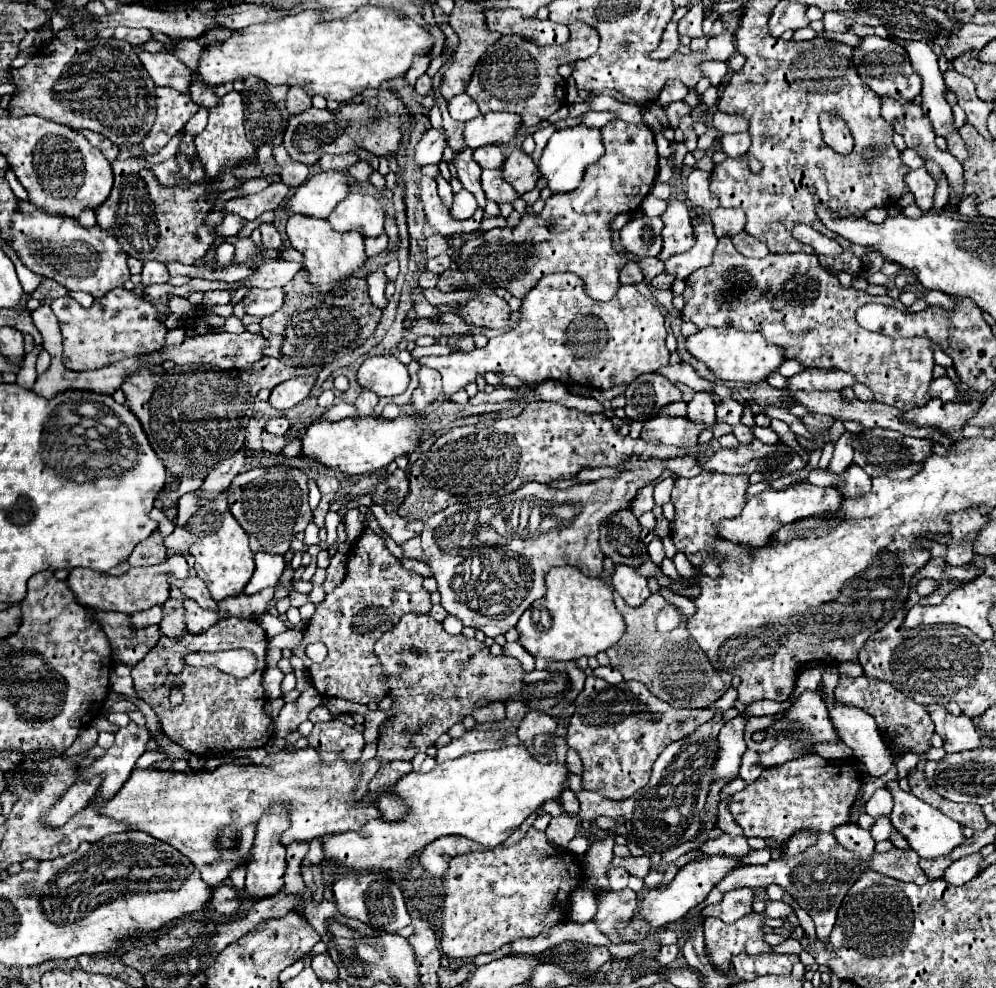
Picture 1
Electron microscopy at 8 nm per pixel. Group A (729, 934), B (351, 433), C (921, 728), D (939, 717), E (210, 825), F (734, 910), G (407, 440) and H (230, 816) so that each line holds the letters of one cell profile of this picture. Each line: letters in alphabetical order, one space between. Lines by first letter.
A
B G
C
D
E H
F

